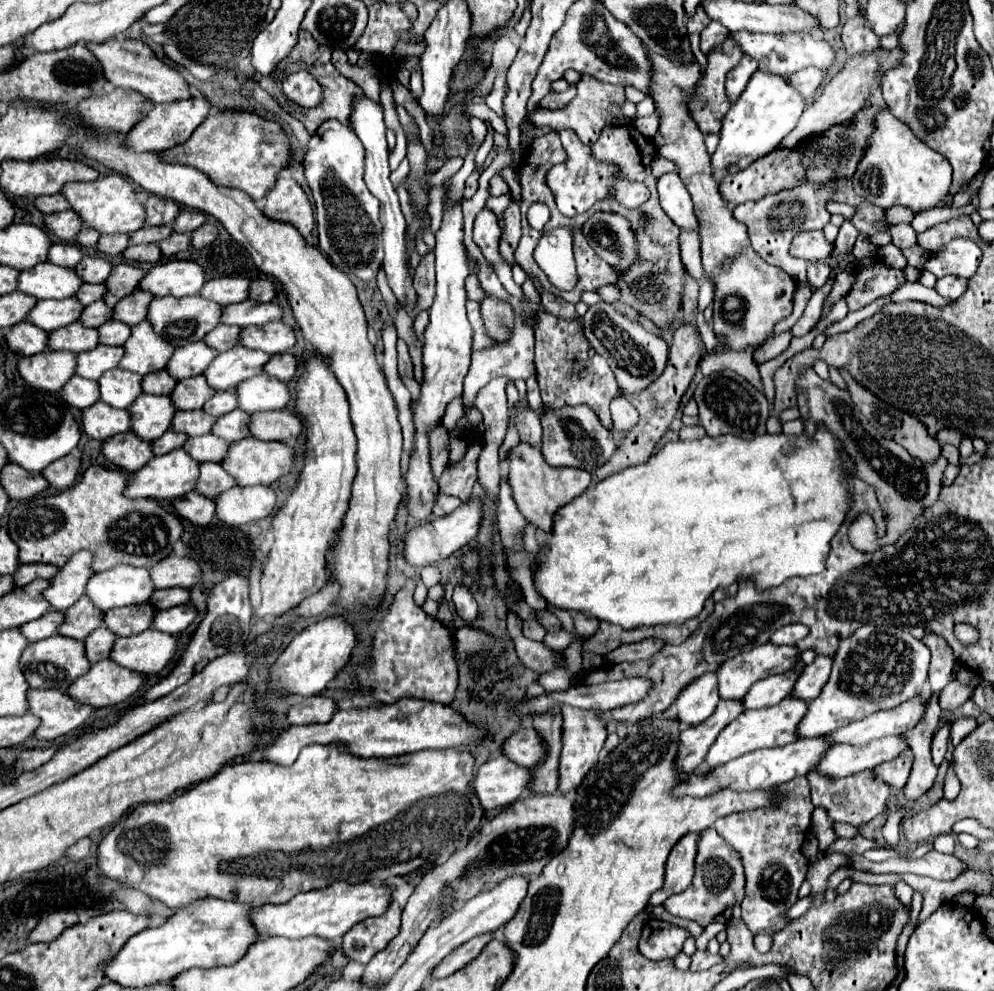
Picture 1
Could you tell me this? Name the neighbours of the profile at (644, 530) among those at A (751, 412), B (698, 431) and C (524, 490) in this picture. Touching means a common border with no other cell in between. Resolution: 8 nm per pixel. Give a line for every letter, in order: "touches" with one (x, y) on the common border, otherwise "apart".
A: touches (736, 434)
B: touches (690, 439)
C: touches (563, 506)

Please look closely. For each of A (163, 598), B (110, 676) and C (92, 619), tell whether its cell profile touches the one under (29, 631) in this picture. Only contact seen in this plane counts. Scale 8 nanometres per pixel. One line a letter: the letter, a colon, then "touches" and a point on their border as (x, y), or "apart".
A: apart
B: apart
C: touches (61, 623)

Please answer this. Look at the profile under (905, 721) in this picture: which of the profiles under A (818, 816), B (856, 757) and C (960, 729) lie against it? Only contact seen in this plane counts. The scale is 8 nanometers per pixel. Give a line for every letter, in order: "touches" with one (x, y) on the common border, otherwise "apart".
A: apart
B: touches (868, 742)
C: apart

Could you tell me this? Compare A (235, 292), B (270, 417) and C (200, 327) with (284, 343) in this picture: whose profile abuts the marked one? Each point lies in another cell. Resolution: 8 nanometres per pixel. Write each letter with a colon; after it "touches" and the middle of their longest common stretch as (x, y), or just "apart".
A: apart
B: apart
C: apart

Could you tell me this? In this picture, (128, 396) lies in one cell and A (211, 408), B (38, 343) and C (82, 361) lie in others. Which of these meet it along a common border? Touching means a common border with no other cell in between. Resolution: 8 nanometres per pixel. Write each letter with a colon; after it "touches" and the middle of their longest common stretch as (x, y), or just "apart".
A: apart
B: apart
C: touches (106, 372)

